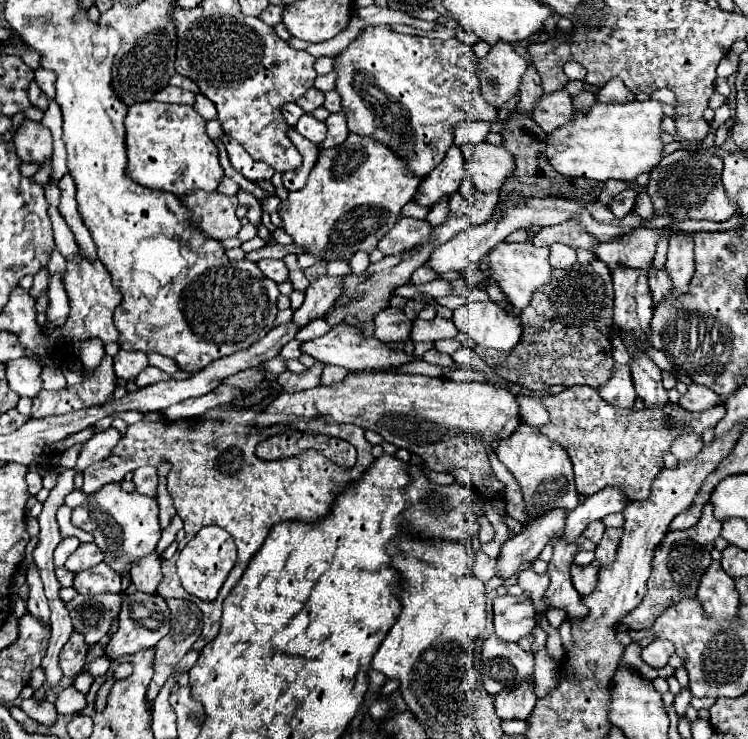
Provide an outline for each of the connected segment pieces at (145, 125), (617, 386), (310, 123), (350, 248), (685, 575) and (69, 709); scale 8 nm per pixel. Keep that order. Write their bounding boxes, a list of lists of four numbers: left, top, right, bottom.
[[125,104,223,196],[597,364,637,408],[295,114,327,144],[279,134,421,260],[623,502,721,630],[55,686,87,714]]

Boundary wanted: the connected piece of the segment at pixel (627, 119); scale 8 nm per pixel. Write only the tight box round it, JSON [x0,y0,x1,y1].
[545,100,661,182]

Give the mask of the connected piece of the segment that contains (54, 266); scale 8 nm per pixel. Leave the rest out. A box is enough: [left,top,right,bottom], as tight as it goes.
[47,250,67,276]

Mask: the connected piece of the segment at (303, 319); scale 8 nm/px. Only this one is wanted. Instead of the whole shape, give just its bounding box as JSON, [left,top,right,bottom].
[295,276,343,326]

